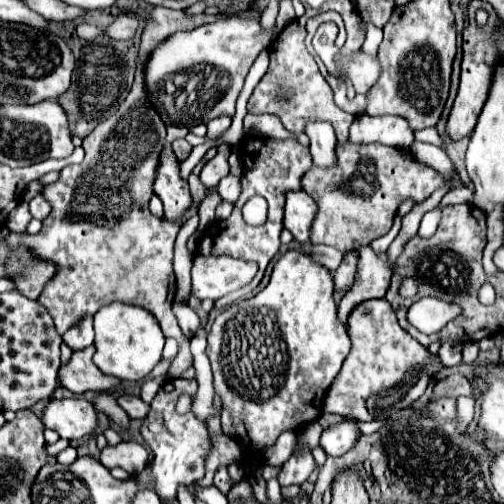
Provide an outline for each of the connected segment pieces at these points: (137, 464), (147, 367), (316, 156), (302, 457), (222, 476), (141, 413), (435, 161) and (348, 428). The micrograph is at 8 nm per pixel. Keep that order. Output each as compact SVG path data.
M123 441L115 447L107 445L105 449L101 449L99 453L99 461L107 467L123 467L129 475L137 475L141 473L149 462L149 453L143 445L135 443L135 441Z
M111 303L95 313L95 355L93 363L111 377L121 381L139 381L147 377L155 365L161 361L165 337L159 329L155 317L137 305L127 303Z
M309 121L305 127L305 135L309 137L311 143L311 157L313 163L319 167L331 167L335 165L335 133L333 125L329 121Z
M297 439L291 459L281 467L279 483L281 483L281 487L283 485L301 485L303 481L309 479L313 469L315 469L315 459L311 455L311 449Z
M219 467L214 476L213 484L225 495L228 494L232 488L231 479L227 471L227 467Z
M121 395L117 399L117 403L127 411L127 415L131 419L145 419L151 411L151 405L141 401L141 397L131 397L131 395Z
M413 141L413 145L411 145L411 155L413 155L417 161L421 161L421 163L433 167L433 169L437 169L445 179L449 179L449 177L455 173L455 167L453 167L451 159L449 159L447 153L445 153L441 147L437 147L437 145Z
M351 419L351 421L327 427L321 435L321 447L327 455L339 457L339 455L343 455L343 453L347 453L349 449L355 447L357 437L359 437L359 427Z

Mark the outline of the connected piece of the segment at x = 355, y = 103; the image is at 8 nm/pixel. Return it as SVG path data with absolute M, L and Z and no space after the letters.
M359 95L359 97L355 97L351 103L347 101L345 111L351 113L351 115L355 115L355 117L365 115L365 113L367 113L367 95Z

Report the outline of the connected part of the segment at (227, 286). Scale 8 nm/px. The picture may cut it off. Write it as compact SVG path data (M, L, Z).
M195 257L193 259L193 297L217 301L247 283L257 273L257 263L233 257Z

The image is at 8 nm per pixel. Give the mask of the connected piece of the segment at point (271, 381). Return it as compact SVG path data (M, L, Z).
M289 249L273 267L269 285L249 301L233 303L213 323L207 337L207 355L213 367L215 391L223 399L223 407L231 409L243 449L267 449L279 433L299 429L315 421L323 411L323 397L337 377L351 341L337 317L333 301L333 277L327 267L319 265L309 253Z

